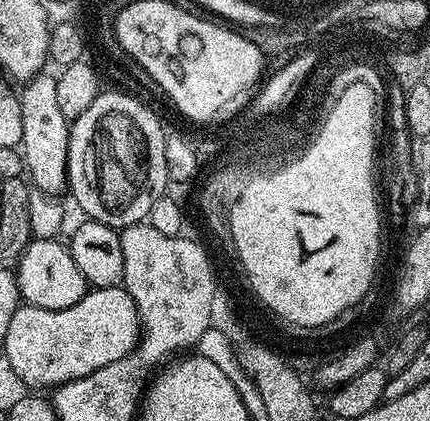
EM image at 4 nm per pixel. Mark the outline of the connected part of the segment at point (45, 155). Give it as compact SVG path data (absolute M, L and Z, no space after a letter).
M40 74L26 81L24 92L19 96L21 106L21 155L30 183L40 192L59 194L68 187L67 147L69 146L69 121L61 114L57 103L55 76Z

